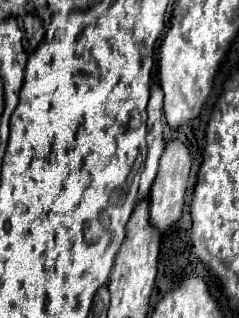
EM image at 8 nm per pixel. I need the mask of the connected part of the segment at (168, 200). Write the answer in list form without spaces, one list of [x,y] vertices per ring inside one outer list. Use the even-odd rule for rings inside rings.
[[[179,140],[167,142],[159,162],[157,178],[149,192],[151,224],[161,232],[165,232],[181,218],[189,170],[191,156],[185,144]]]

